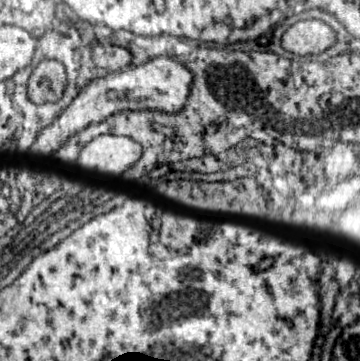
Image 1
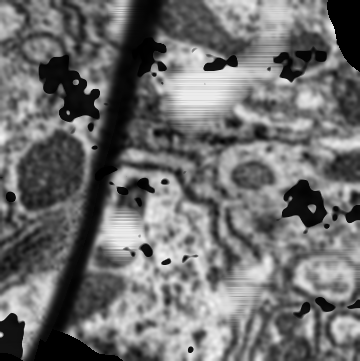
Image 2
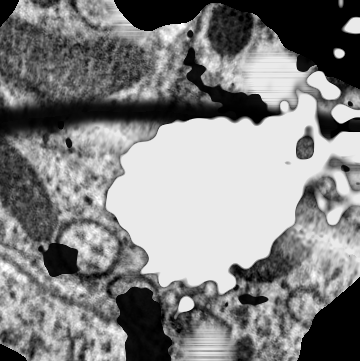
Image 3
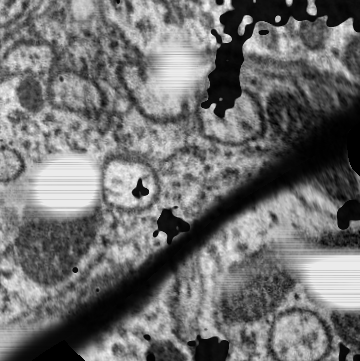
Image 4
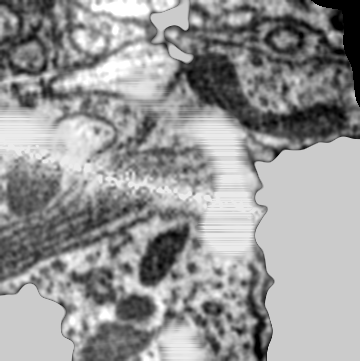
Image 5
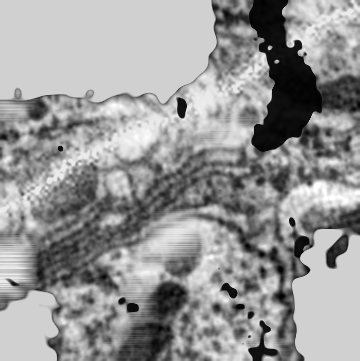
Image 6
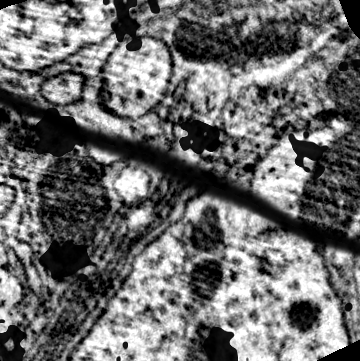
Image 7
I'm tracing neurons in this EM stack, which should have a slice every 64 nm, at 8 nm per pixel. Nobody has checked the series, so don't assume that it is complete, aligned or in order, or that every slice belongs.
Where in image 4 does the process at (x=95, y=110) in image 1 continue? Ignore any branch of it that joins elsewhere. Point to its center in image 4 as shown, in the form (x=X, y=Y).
(x=231, y=115)

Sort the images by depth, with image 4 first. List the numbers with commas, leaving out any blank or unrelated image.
4, 3, 7, 6, 2, 5, 1

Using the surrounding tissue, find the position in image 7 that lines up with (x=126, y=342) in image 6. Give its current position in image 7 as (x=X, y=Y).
(x=189, y=331)

